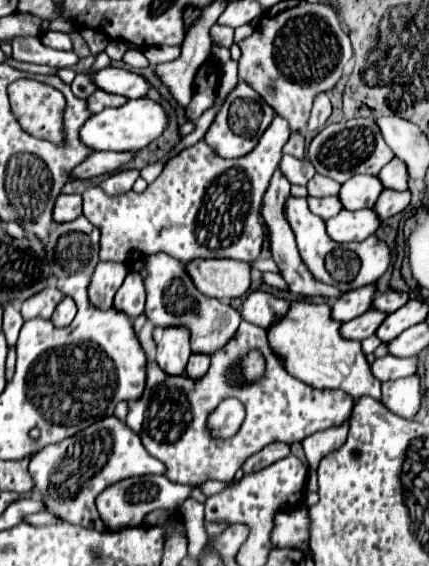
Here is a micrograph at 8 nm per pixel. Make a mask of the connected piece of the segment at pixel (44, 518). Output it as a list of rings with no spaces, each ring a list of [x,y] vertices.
[[[41,511],[38,513],[30,514],[24,518],[24,522],[35,527],[54,524],[57,523],[58,520],[59,520],[58,517],[56,517],[54,514],[51,514],[47,511]]]

